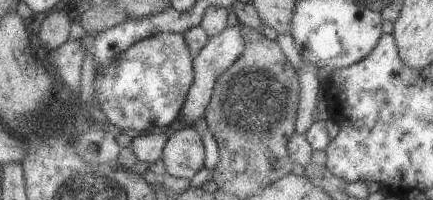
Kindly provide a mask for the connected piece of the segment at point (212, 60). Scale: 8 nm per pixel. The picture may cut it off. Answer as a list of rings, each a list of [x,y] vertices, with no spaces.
[[[237,23],[233,27],[226,27],[221,33],[210,36],[208,42],[199,50],[194,57],[195,79],[190,92],[188,93],[186,103],[183,104],[181,116],[178,117],[177,126],[193,126],[197,119],[205,117],[206,110],[212,102],[213,93],[216,90],[216,84],[221,74],[231,65],[244,48],[244,41],[240,34],[241,24]]]

